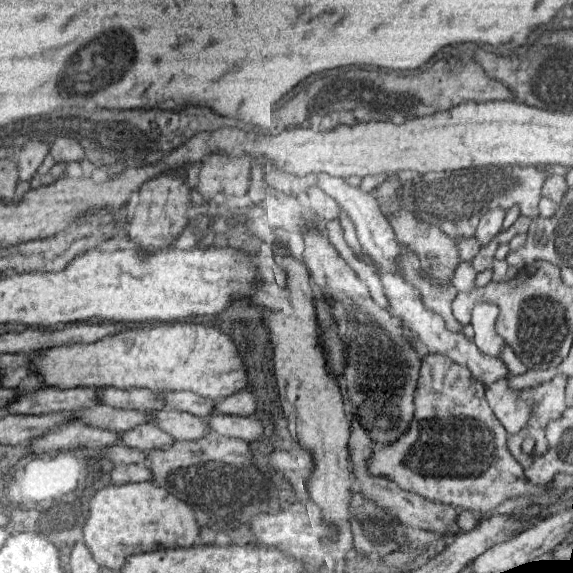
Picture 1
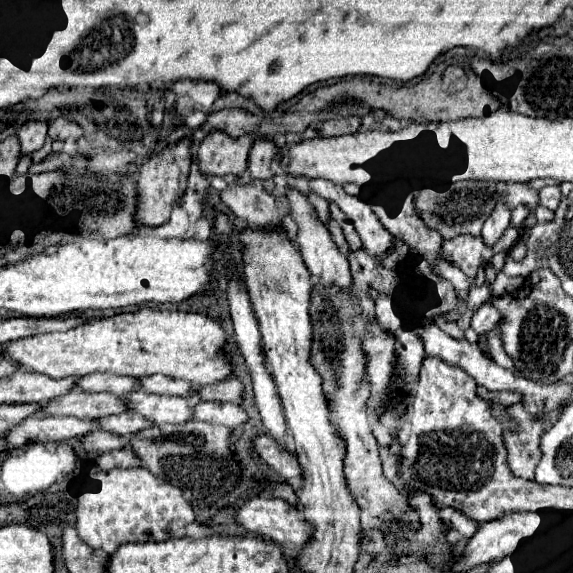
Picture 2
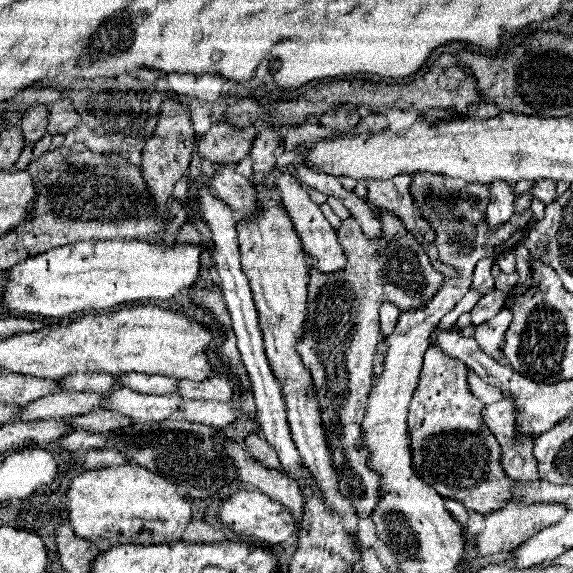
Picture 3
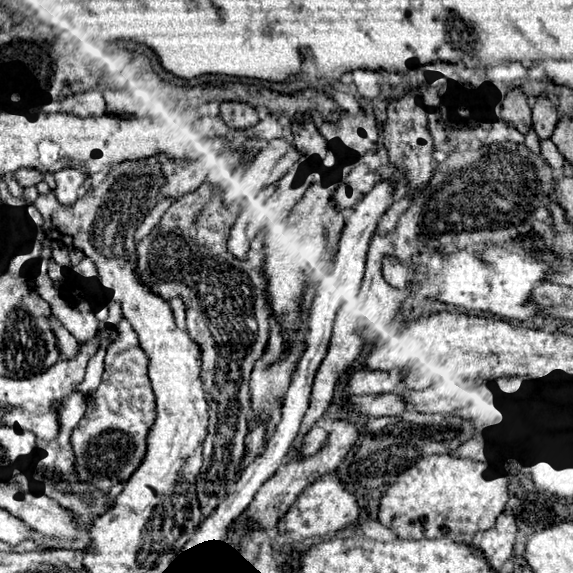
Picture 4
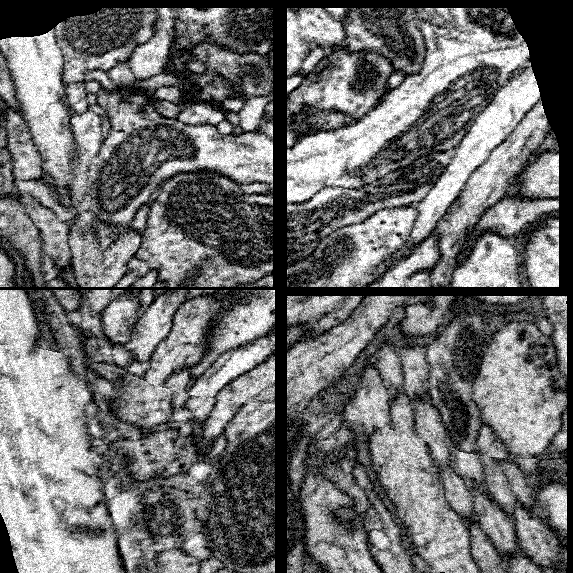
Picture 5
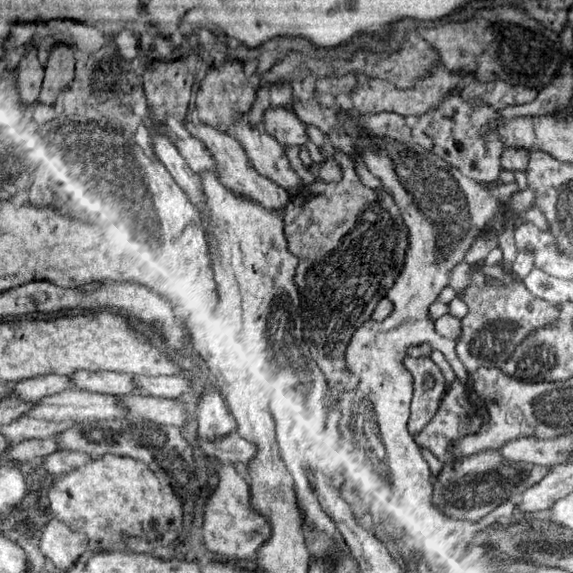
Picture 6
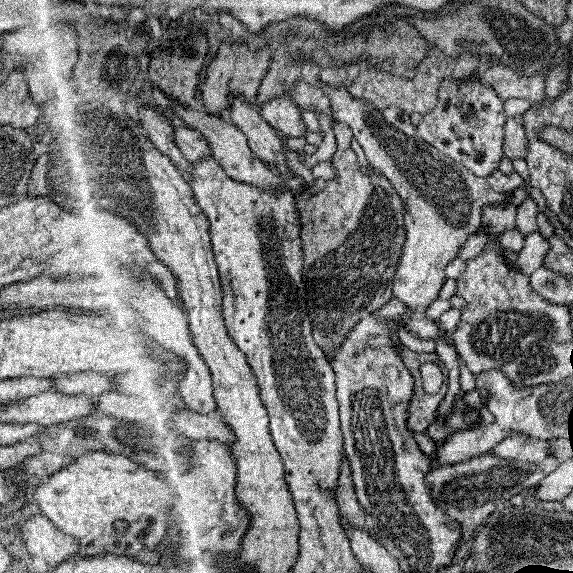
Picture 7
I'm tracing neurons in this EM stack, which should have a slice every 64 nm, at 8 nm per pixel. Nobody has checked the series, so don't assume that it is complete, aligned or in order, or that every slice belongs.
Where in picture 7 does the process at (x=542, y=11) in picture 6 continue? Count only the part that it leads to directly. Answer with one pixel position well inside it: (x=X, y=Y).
(x=550, y=0)

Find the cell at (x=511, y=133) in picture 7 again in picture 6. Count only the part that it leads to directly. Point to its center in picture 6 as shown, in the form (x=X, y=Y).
(x=513, y=159)

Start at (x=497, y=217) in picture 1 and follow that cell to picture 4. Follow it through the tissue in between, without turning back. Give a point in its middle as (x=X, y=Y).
(x=67, y=181)

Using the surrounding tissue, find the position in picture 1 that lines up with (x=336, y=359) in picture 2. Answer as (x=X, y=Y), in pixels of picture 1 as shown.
(x=334, y=347)

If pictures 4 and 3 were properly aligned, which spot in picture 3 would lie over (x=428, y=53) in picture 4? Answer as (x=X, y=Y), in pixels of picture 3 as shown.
(x=151, y=48)

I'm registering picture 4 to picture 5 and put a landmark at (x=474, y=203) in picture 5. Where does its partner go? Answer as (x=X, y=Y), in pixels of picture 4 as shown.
(x=261, y=516)

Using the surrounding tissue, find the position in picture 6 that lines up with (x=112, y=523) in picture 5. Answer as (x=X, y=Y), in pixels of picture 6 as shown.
(x=115, y=40)

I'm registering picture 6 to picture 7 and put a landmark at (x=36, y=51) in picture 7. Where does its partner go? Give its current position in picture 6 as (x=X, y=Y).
(x=23, y=38)

